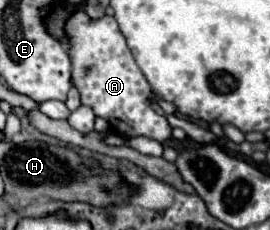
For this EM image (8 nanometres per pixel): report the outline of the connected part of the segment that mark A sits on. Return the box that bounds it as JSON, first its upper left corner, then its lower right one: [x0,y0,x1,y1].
[67,16,173,142]

